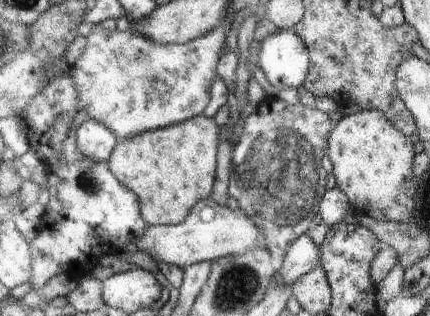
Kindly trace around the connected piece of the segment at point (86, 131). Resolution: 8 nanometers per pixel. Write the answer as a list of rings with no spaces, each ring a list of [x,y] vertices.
[[[89,118],[77,128],[76,133],[79,149],[95,161],[107,162],[111,159],[116,147],[116,134],[103,122]]]

